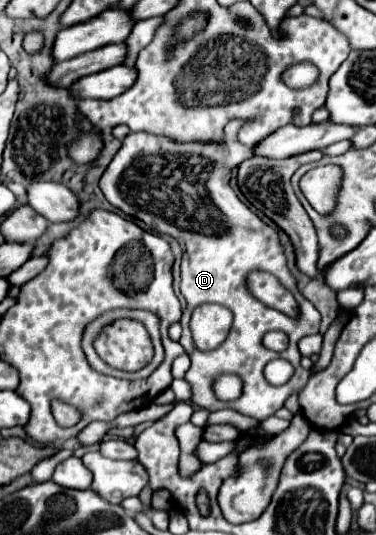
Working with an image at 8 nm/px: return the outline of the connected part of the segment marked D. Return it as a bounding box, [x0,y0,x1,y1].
[100,131,320,421]

